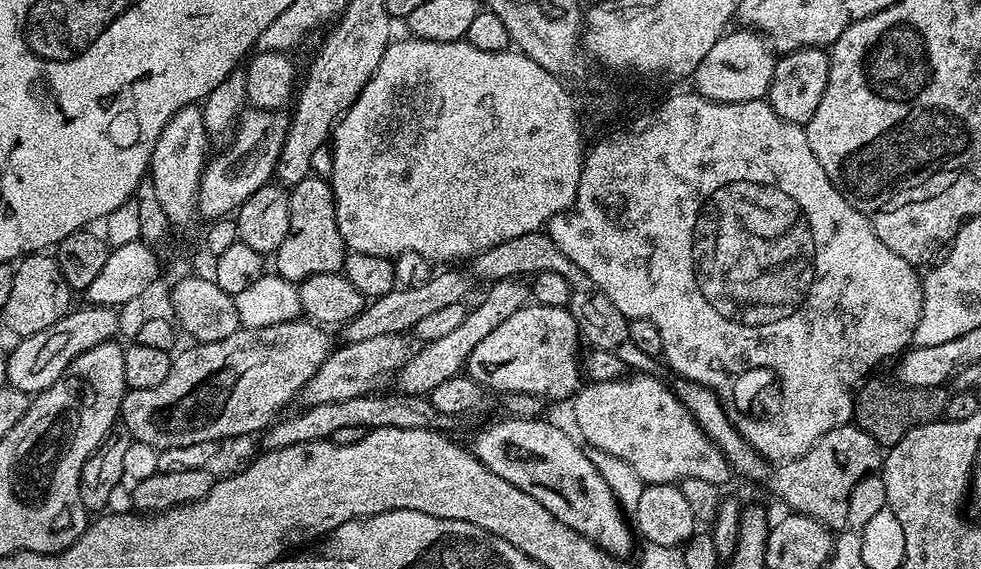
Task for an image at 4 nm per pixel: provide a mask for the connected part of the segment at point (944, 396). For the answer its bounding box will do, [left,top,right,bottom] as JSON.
[854,380,949,446]

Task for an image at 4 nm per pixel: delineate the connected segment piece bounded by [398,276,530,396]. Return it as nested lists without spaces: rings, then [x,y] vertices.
[[[510,276],[504,280],[493,281],[489,288],[484,300],[478,306],[473,305],[469,309],[466,322],[462,322],[453,333],[446,334],[445,337],[427,341],[420,346],[419,351],[417,349],[409,357],[398,374],[401,391],[426,396],[432,392],[434,387],[440,386],[448,378],[459,375],[478,343],[489,336],[502,322],[506,322],[506,318],[510,318],[510,314],[522,310],[525,304],[529,303],[530,288],[523,279]]]

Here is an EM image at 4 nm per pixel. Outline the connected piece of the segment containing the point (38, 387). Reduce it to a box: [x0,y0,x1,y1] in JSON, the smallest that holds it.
[6,304,120,394]

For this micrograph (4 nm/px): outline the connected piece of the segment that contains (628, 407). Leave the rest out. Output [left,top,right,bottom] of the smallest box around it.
[570,374,733,486]

